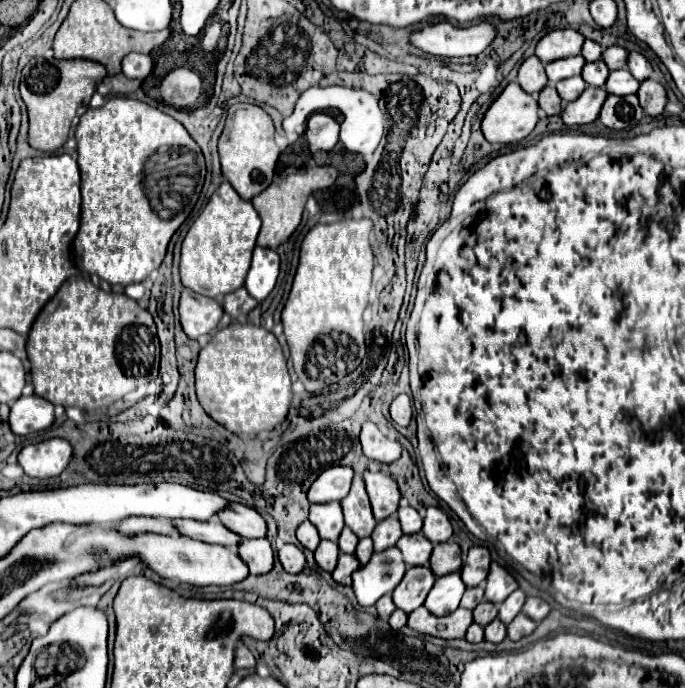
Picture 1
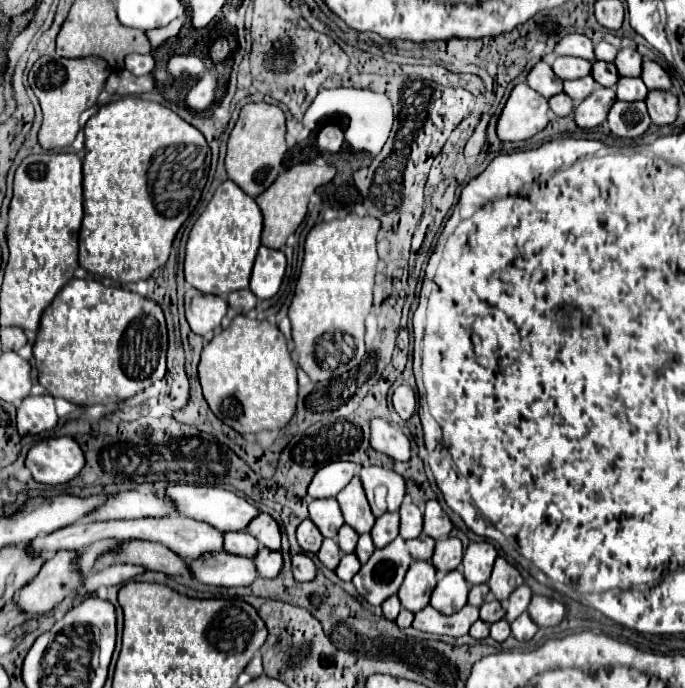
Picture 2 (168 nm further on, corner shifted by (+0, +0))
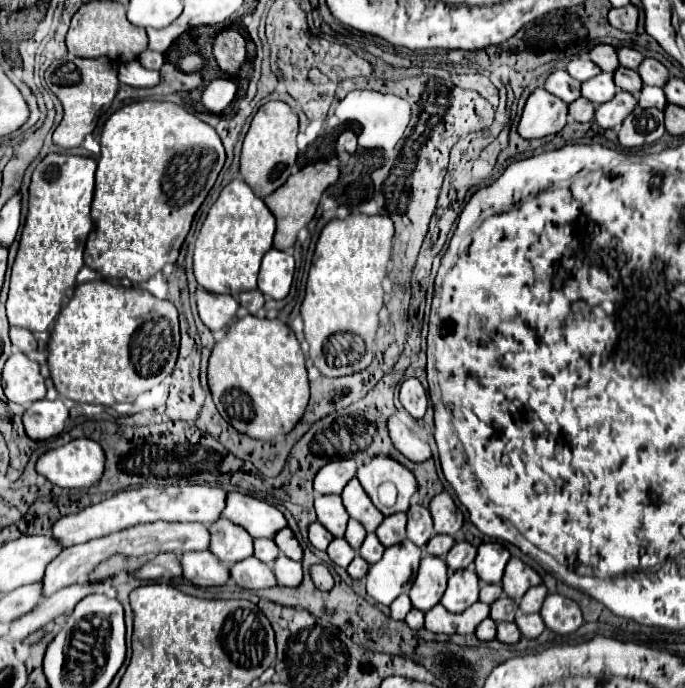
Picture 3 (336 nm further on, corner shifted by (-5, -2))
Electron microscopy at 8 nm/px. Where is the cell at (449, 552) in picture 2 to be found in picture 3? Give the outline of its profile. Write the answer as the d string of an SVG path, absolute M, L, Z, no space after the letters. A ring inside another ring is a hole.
M459 541L453 545L453 549L449 551L449 555L445 557L449 571L457 571L457 569L467 569L473 567L473 561L477 557L477 547L473 547L467 541Z

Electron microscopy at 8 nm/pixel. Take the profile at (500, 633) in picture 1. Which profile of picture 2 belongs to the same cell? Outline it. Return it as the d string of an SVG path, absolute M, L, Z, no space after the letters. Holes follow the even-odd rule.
M500 619L500 621L496 621L496 623L490 625L490 637L494 641L502 643L504 639L508 639L508 635L510 635L510 623L506 619Z

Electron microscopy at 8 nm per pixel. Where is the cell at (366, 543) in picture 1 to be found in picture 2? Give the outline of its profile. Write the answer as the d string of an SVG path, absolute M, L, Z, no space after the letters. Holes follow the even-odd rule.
M364 533L364 535L360 535L360 539L358 539L358 545L356 545L356 555L358 555L358 559L360 559L360 563L366 563L366 559L374 553L374 543L372 543L372 539L370 539L370 533Z

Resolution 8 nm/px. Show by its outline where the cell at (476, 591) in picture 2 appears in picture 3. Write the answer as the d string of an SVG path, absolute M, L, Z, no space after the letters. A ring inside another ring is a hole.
M493 583L493 585L481 585L481 595L479 595L479 601L483 601L483 603L493 603L493 601L497 601L499 597L501 597L501 593L503 593L503 587L499 585L499 583Z

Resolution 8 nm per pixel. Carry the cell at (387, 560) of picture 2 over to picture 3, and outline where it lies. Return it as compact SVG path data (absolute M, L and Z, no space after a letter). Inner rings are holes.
M401 541L389 549L379 563L371 565L367 573L367 593L383 605L391 605L401 593L409 589L415 567L419 567L421 549L407 541Z

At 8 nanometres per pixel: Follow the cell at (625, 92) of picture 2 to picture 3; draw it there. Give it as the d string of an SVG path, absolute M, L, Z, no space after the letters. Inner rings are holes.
M645 85L645 87L641 89L641 93L639 93L639 107L657 107L657 109L663 111L667 103L669 103L669 101L667 101L663 89L659 89L659 87L649 87L649 85Z

